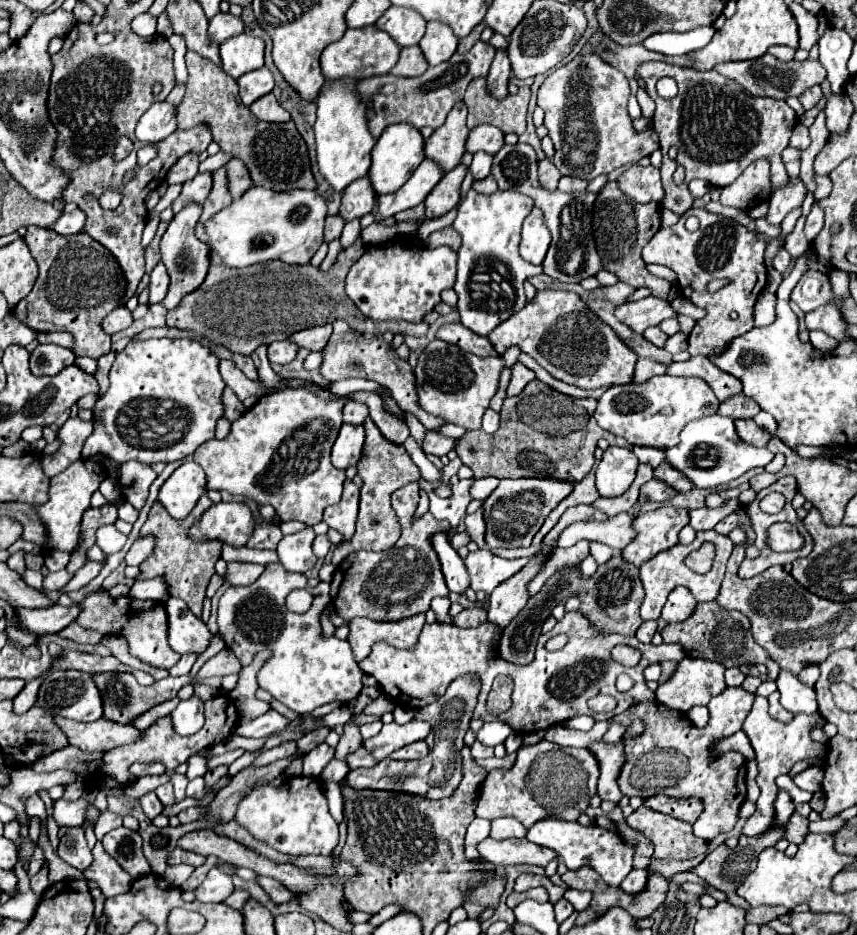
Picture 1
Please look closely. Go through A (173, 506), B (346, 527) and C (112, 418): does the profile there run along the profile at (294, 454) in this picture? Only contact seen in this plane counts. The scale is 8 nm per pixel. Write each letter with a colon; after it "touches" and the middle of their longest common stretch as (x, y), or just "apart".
A: touches (204, 472)
B: touches (335, 503)
C: touches (203, 443)

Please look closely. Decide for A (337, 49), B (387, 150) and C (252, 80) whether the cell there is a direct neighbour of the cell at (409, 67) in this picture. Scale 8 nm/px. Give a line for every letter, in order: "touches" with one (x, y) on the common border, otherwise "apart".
A: touches (397, 61)
B: apart
C: apart

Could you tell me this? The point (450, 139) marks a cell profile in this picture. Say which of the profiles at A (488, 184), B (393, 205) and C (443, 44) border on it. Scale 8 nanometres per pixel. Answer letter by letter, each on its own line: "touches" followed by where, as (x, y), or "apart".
A: apart
B: touches (436, 163)
C: apart

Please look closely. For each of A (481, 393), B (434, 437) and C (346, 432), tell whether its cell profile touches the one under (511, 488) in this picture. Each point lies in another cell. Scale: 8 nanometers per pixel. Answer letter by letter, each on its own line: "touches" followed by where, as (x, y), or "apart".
A: apart
B: apart
C: apart

